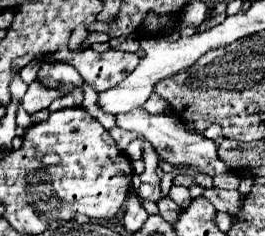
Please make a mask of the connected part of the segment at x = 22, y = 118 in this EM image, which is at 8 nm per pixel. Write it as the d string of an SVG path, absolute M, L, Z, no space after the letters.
M19 105L19 109L17 109L17 129L16 129L16 135L23 137L25 133L25 127L29 127L32 125L32 121L30 119L30 115L28 113L25 113L25 109Z

